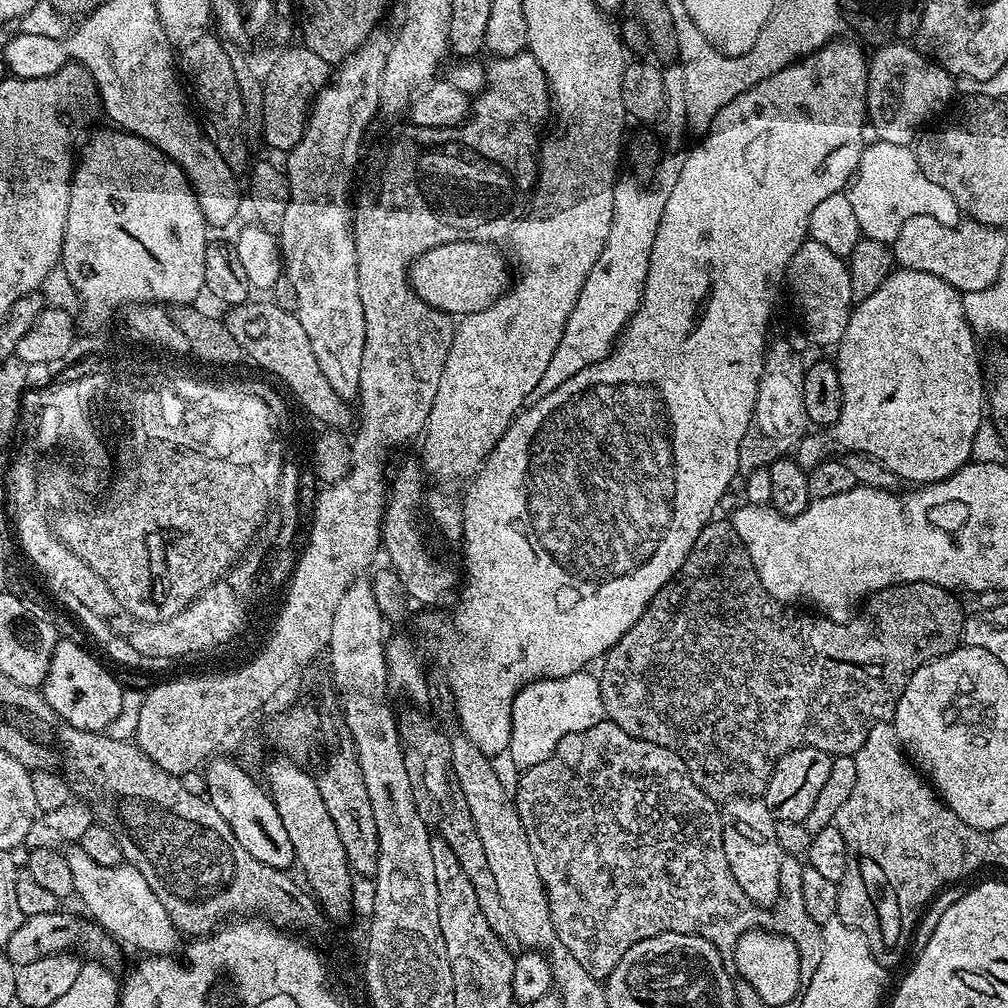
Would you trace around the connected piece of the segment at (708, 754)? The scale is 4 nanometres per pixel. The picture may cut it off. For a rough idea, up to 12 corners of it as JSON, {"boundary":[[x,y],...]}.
{"boundary":[[731,519],[604,653],[605,717],[715,800],[856,753],[966,619],[930,582],[846,624]]}

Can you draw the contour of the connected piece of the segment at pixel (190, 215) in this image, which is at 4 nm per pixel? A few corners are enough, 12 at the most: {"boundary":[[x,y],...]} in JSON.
{"boundary":[[96,132],[60,264],[93,318],[188,306],[210,227],[150,141]]}

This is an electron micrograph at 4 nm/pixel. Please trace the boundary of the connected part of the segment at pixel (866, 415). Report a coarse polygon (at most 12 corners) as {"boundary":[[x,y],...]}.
{"boundary":[[894,270],[835,345],[845,453],[923,486],[972,460],[961,293]]}

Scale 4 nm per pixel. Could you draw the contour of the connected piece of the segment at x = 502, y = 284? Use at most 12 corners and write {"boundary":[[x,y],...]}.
{"boundary":[[456,241],[408,269],[412,290],[453,318],[510,284],[495,243]]}

